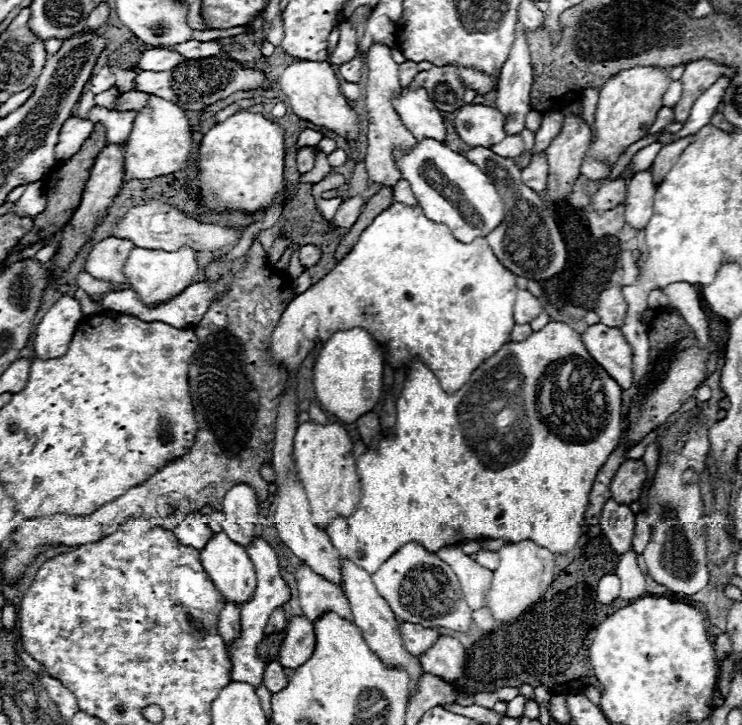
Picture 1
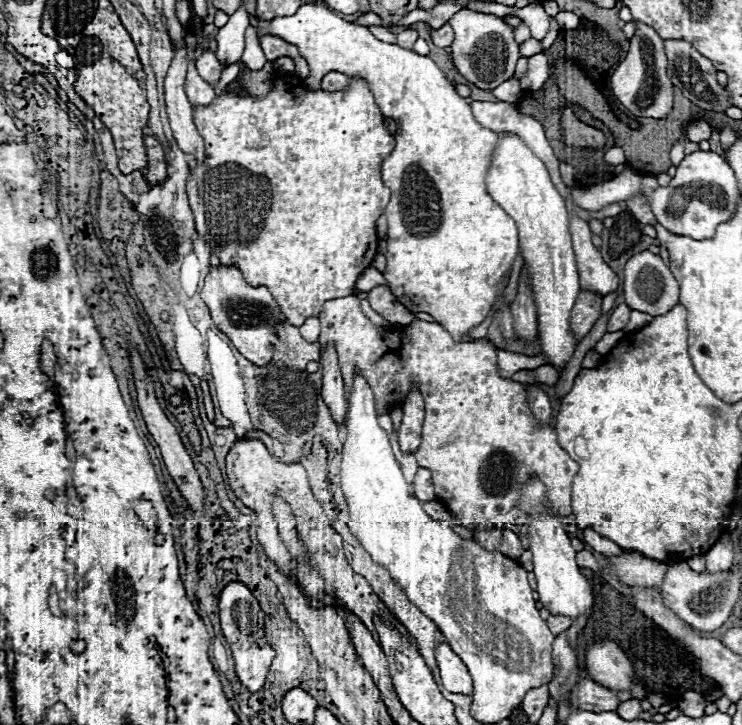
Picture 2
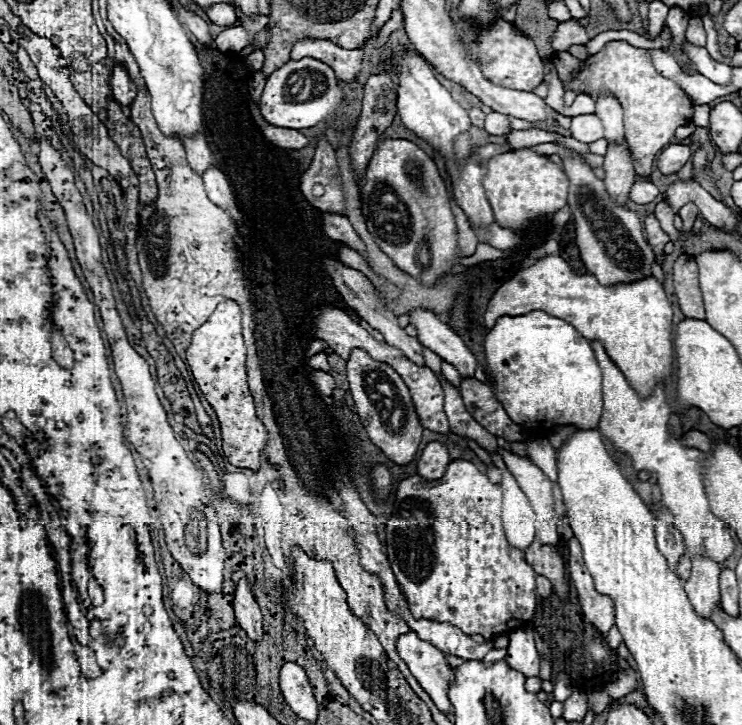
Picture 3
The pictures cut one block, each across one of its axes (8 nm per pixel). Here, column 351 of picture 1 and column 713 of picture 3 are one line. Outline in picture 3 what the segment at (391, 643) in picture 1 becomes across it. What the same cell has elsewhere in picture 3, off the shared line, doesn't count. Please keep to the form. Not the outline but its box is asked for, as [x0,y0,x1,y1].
[684,556,720,618]

